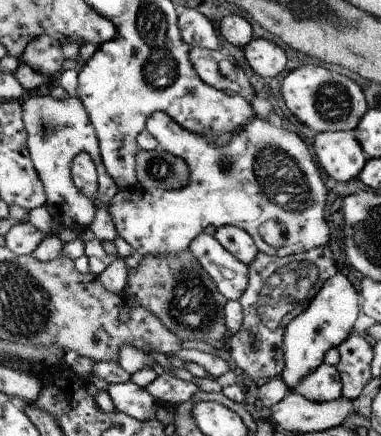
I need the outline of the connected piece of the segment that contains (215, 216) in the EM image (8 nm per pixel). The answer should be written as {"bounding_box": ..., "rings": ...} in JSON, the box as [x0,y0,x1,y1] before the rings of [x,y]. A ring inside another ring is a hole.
{"bounding_box":[109,111,330,257],"rings":[[[158,111],[146,119],[145,129],[156,138],[160,148],[184,159],[189,168],[189,182],[182,190],[176,189],[176,192],[153,192],[137,185],[132,190],[118,191],[110,201],[109,215],[117,233],[134,247],[136,253],[144,257],[181,253],[210,224],[216,228],[232,225],[244,229],[253,238],[260,253],[278,257],[303,253],[328,244],[330,230],[324,217],[327,191],[322,172],[318,169],[319,164],[312,159],[308,146],[296,133],[289,132],[280,123],[263,121],[254,116],[242,130],[237,131],[227,145],[221,147],[212,143],[205,135],[183,129],[173,118]],[[270,218],[282,220],[284,224],[286,244],[278,250],[270,248],[260,236],[260,226]]]}

